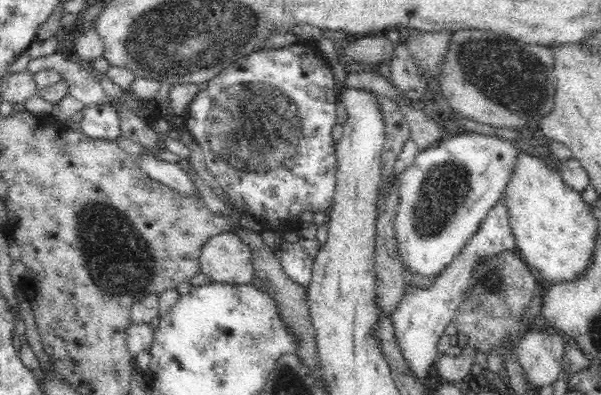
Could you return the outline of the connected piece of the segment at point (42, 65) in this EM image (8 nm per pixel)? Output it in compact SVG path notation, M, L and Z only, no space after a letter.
M54 53L33 60L27 67L28 72L32 74L45 69L53 69L60 73L67 84L68 93L77 101L81 101L83 105L89 106L100 102L104 105L113 103L113 99L105 95L103 86L89 75L90 66L74 63L67 60L63 54Z

